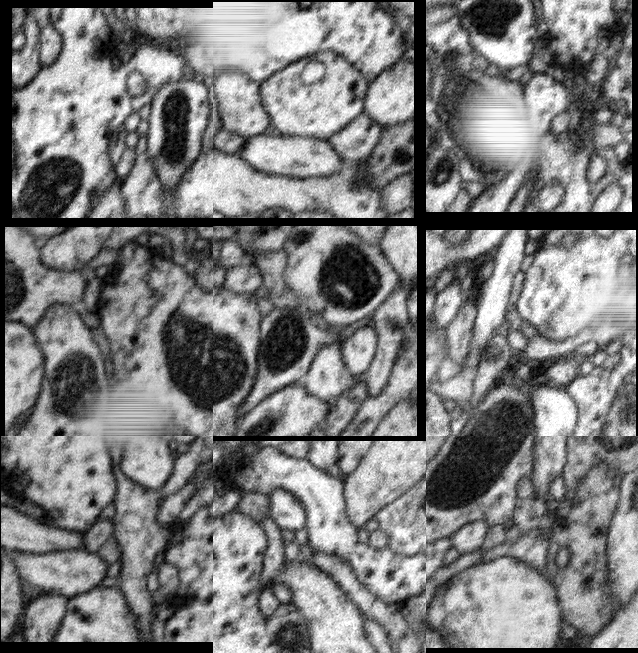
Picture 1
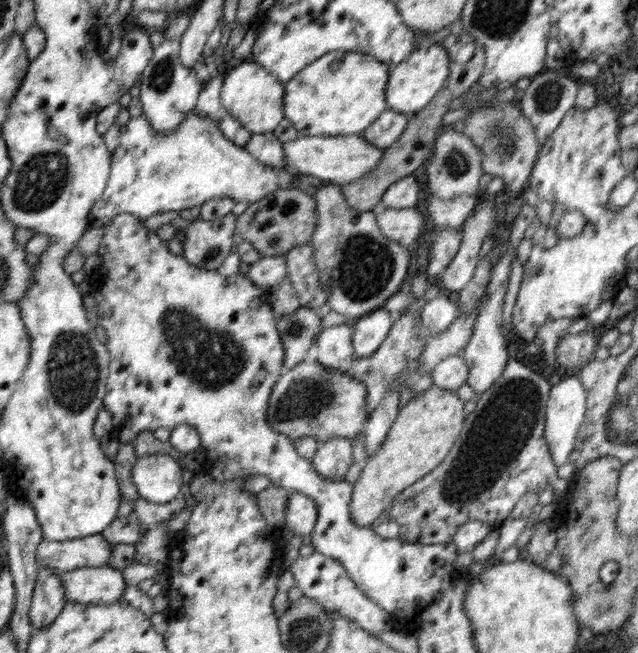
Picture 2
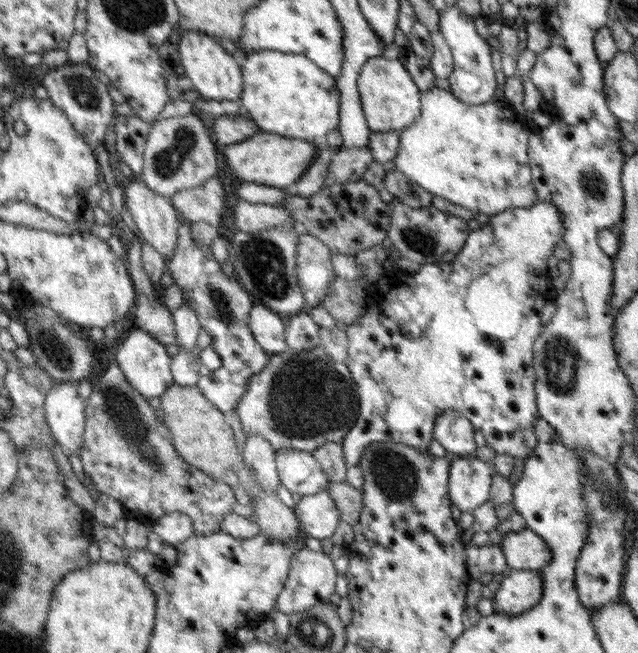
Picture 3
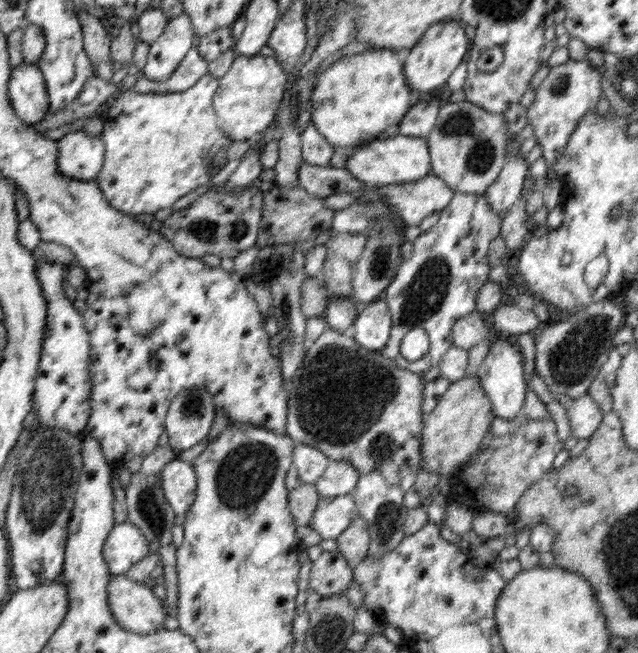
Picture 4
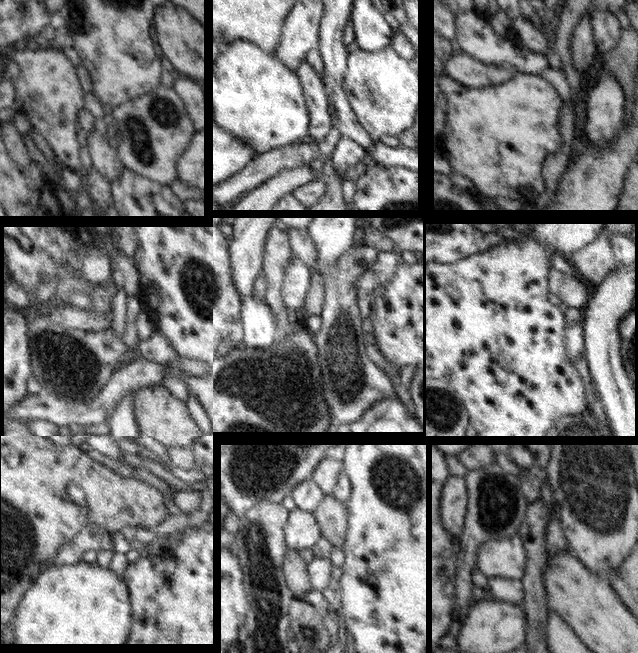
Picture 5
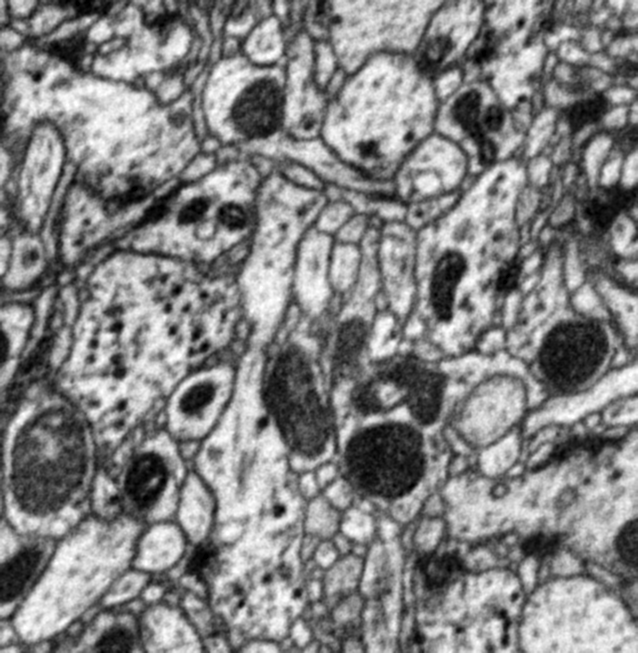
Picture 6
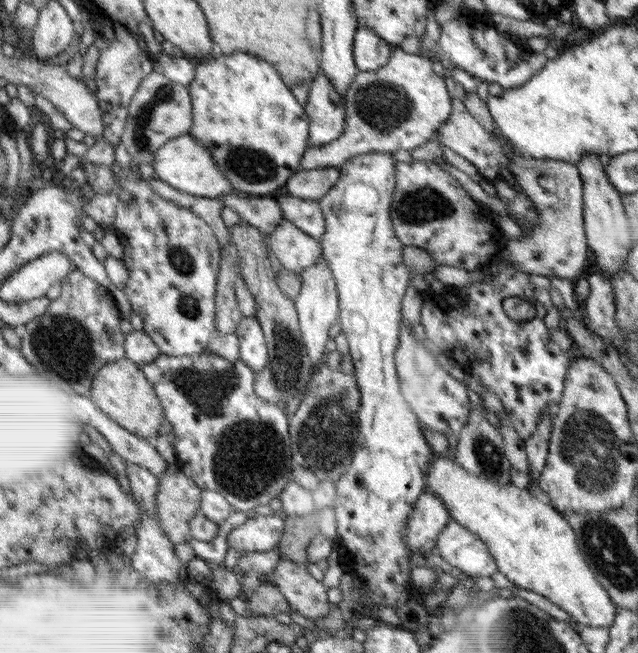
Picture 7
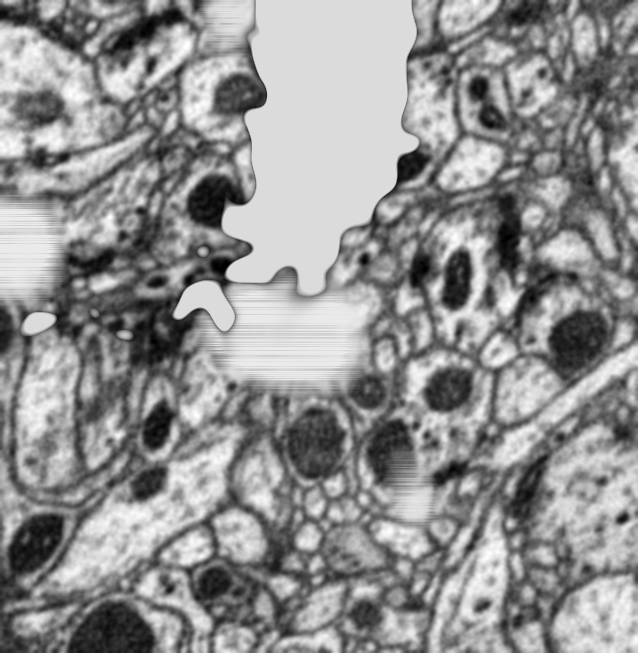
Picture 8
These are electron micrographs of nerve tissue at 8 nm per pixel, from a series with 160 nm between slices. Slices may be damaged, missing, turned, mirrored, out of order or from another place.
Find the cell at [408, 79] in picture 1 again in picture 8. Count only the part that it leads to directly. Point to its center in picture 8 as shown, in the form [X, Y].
[475, 0]

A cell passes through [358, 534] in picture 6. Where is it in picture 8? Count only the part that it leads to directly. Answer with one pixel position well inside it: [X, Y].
[411, 541]

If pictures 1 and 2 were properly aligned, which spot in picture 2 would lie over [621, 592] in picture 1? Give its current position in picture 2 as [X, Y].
[622, 597]

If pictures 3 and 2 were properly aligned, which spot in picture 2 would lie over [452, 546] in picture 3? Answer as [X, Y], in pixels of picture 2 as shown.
[185, 546]

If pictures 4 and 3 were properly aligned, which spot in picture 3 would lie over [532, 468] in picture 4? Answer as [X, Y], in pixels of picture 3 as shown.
[105, 468]

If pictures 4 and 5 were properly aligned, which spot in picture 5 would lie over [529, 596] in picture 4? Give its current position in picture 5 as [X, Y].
[109, 586]

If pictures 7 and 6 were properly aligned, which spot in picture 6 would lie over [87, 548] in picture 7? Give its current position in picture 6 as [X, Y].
[550, 548]

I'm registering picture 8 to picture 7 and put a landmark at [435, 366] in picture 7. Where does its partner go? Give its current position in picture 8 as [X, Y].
[202, 366]

